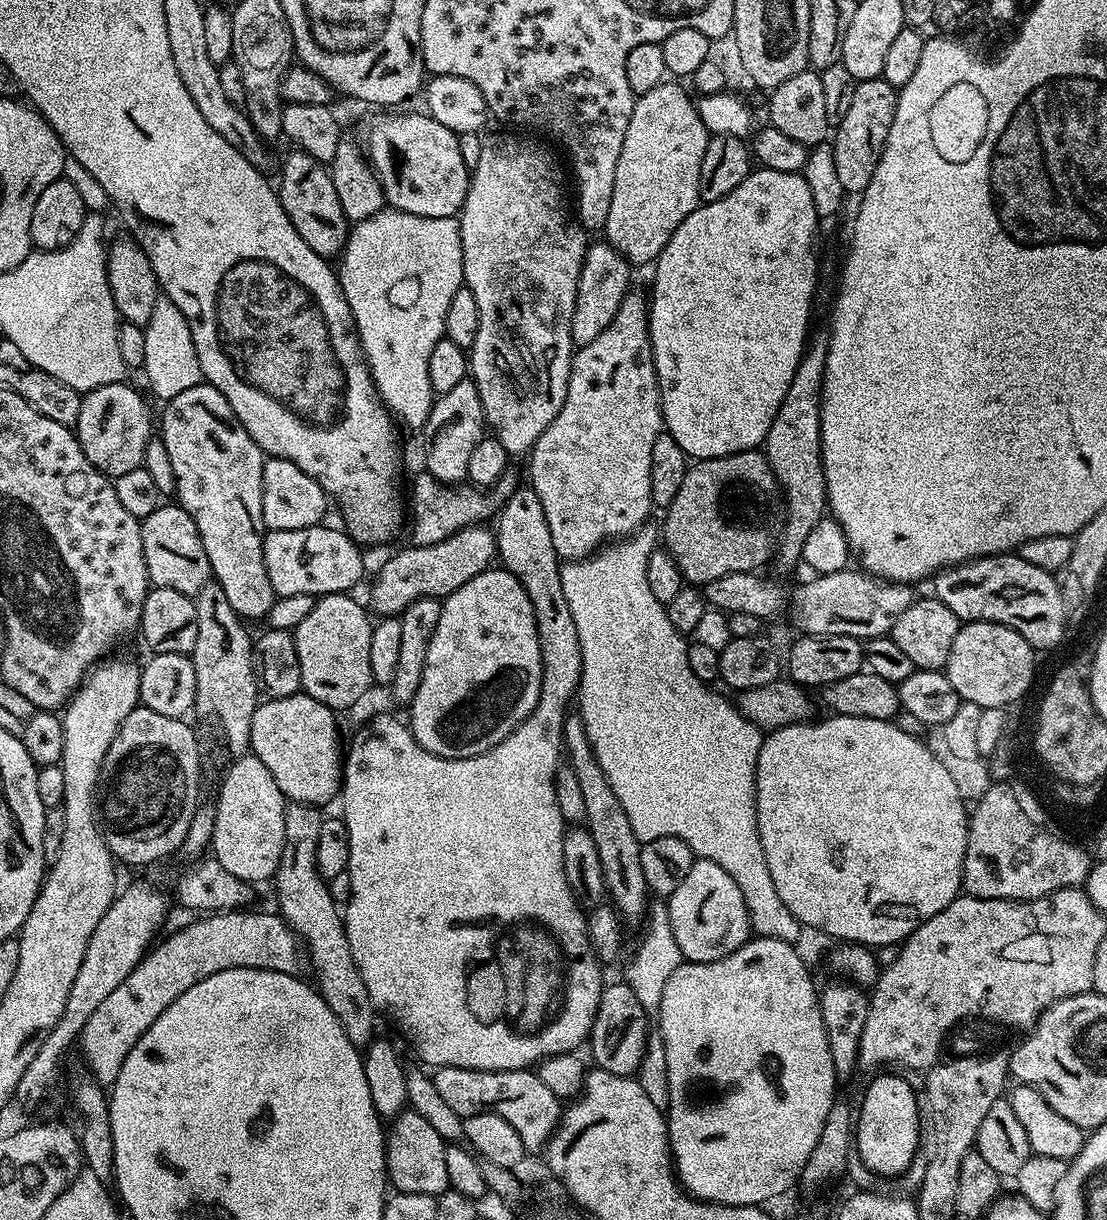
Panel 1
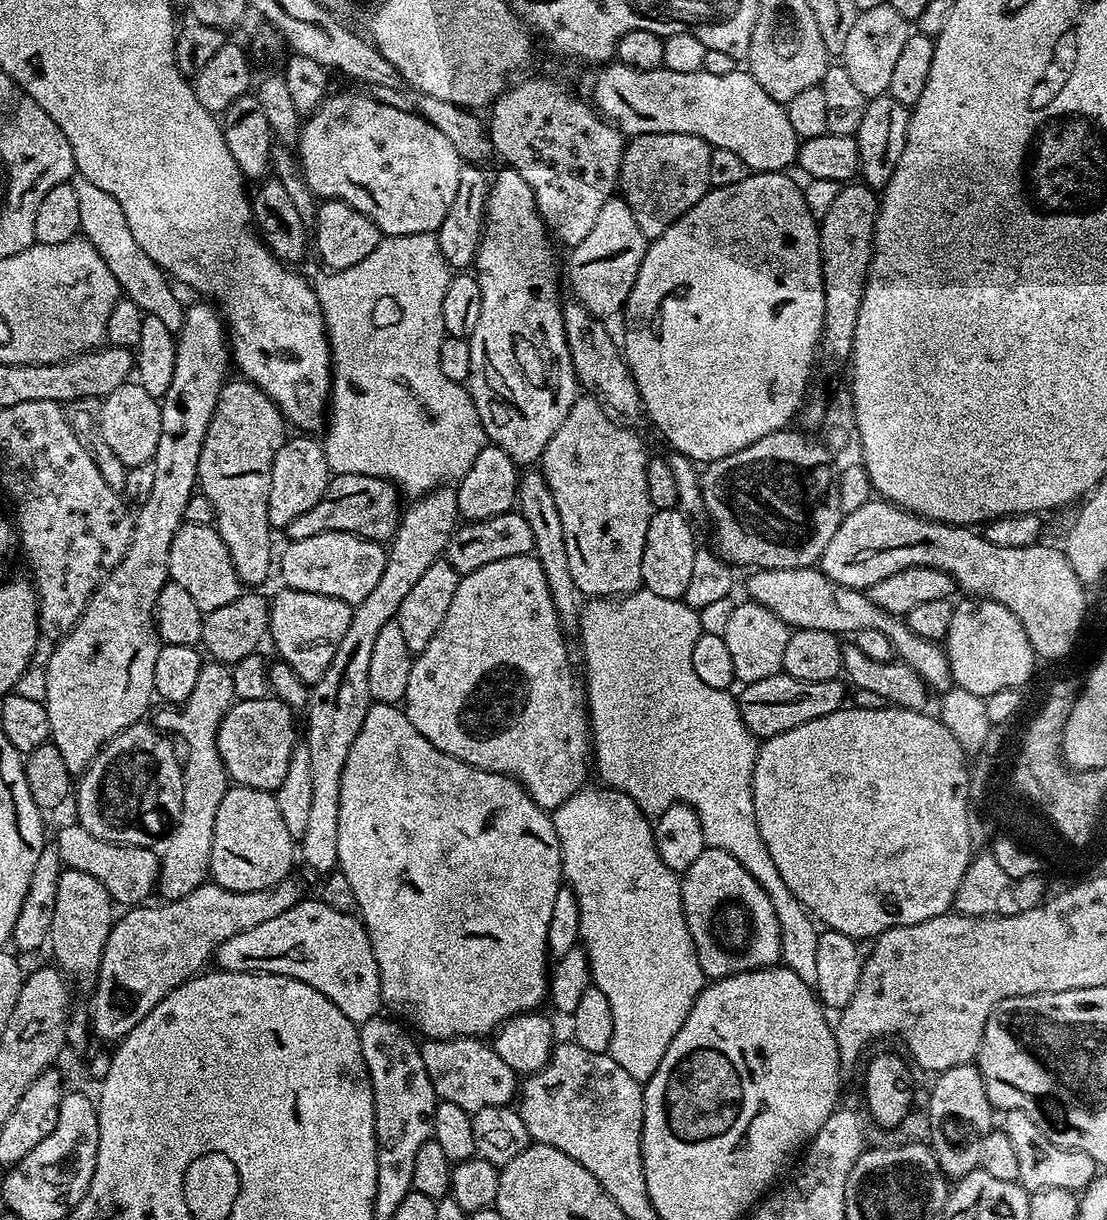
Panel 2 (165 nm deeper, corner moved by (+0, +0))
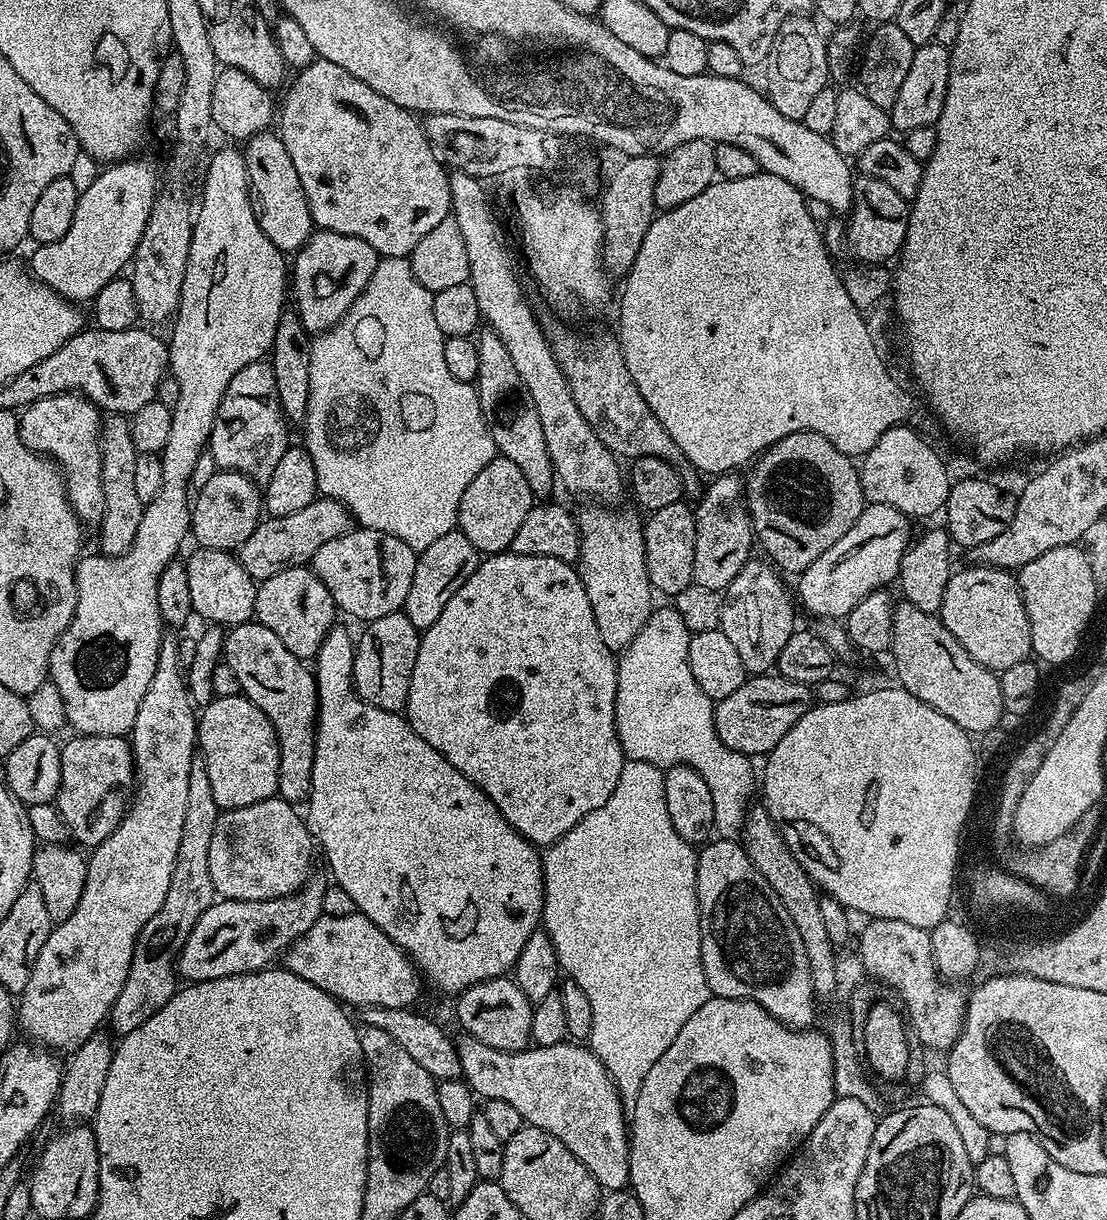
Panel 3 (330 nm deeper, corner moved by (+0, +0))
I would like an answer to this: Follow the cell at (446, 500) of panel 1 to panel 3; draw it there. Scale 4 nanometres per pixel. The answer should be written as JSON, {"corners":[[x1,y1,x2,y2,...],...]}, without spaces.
{"corners":[[318,498,295,514,261,519,254,532,239,547,238,559,253,580,259,582,287,568,307,565,313,554,326,546,326,542,342,538,347,532,353,531,353,528,352,513,345,504,340,504,337,500]]}

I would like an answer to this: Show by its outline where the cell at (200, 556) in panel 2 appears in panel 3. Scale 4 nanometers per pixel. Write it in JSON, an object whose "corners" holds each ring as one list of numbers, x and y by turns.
{"corners":[[197,547,196,553,186,560,188,573,190,574,190,602,192,611,197,617,208,620,212,626,235,626,237,624,247,624,256,615,256,590,257,581,252,575,240,565,239,559,231,551,222,549,208,549]]}

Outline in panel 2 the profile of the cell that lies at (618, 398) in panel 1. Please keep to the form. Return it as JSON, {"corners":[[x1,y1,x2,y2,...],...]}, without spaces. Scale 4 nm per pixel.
{"corners":[[584,394,581,395,574,402,574,406,570,410,570,414,566,414,566,422,562,422,562,426,558,426,558,434,554,434,554,438,550,438,550,442,546,446,546,450,542,455,540,455,538,464,542,469,544,477,546,478,546,482,550,486,550,490,554,494,554,503,558,506,558,518,562,518,562,534,566,538,566,559,570,561,570,575,574,578,574,586,578,586,578,590,580,591,581,597,584,598,619,598,621,596,627,596,629,592,637,591,642,585,642,550,646,546,646,526,650,522,650,518,653,514,653,506,650,502,650,498,648,497,648,491,646,490,646,466,648,465,648,461,650,459,650,453,648,453,648,448,644,445,644,440,639,436,638,433,635,432,632,428,627,428,627,423,617,422,609,413,606,411,603,403,595,395,592,394]]}

